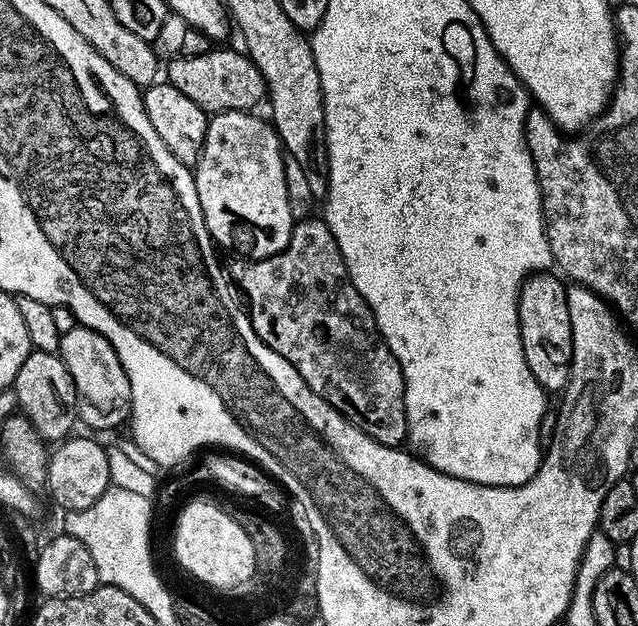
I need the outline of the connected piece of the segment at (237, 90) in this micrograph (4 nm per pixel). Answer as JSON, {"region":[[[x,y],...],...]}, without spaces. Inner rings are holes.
{"region":[[[210,49],[202,55],[178,54],[177,59],[167,63],[167,81],[191,97],[199,109],[207,113],[219,111],[248,111],[252,112],[257,102],[264,100],[267,95],[263,73],[253,64],[248,54],[237,51],[217,51]]]}

